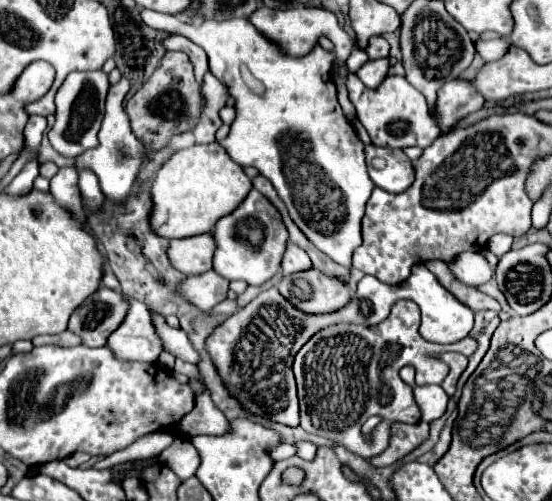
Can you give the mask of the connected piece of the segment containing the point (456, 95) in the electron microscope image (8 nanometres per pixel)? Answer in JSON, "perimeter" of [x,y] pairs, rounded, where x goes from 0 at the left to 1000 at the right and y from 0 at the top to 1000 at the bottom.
{"perimeter":[[[844,158],[812,162],[797,178],[790,202],[797,257],[804,261],[804,250],[822,250],[833,234],[870,218],[873,210],[877,210],[877,194],[870,190],[870,182],[859,178],[855,162]]]}

